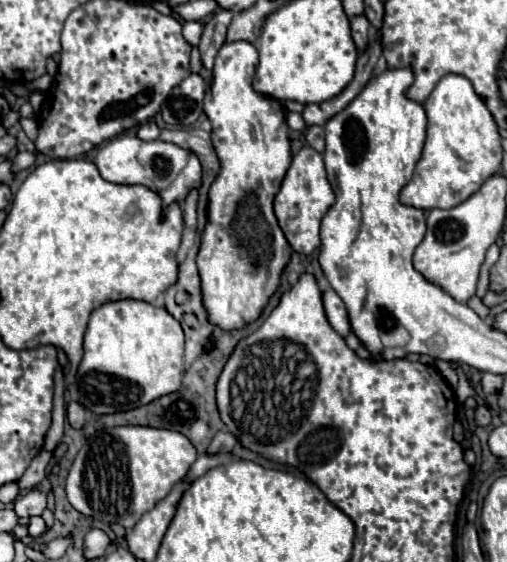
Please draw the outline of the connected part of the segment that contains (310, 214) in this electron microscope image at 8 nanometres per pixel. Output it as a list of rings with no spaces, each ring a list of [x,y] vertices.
[[[302,147],[298,155],[292,159],[292,165],[274,199],[274,213],[278,217],[278,225],[296,253],[310,255],[320,245],[320,221],[334,203],[334,197],[336,195],[332,183],[328,181],[322,155],[312,147]]]

